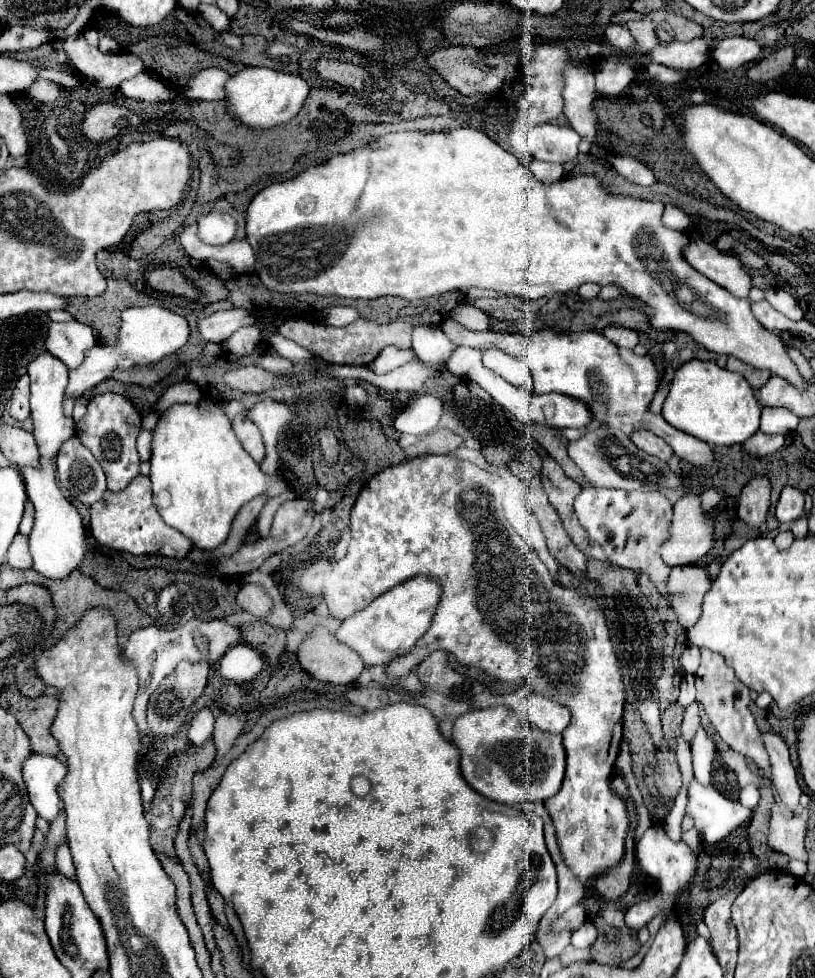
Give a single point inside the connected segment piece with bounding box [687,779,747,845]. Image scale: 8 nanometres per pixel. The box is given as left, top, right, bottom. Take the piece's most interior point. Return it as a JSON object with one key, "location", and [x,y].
{"location":[715,822]}

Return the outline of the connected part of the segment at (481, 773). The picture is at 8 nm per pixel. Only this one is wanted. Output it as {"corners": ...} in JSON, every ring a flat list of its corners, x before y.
{"corners":[[491,707,461,715,453,725,453,743,461,751,461,773,465,781,491,801,505,805,545,801,561,787,565,771,561,735,531,729,511,709]]}

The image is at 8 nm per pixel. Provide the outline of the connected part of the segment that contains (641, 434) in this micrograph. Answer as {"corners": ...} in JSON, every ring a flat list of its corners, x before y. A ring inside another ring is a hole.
{"corners":[[637,431,637,433,631,433,631,441,633,441,637,447,641,447,645,453,651,453,651,455,663,459,663,461,669,461,671,455,673,455,671,447,669,447,663,439,655,437,651,431]]}

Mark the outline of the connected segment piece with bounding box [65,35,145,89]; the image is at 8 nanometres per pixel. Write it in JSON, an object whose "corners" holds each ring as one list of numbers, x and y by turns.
{"corners":[[67,37,65,51,73,65,87,77,97,81,101,87,117,87,121,81,131,79,145,71,143,61,133,53,115,53,105,55,81,37]]}

